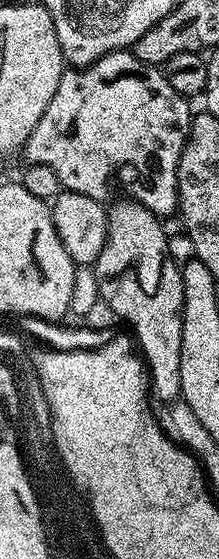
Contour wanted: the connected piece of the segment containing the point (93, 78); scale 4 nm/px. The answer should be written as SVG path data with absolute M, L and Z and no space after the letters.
M131 50L110 52L102 56L97 62L88 64L85 68L72 67L70 70L64 71L61 82L57 86L57 94L53 94L53 102L49 102L49 106L45 106L45 114L41 114L41 122L37 122L37 126L33 126L33 134L29 134L27 143L23 145L21 152L22 155L27 155L26 163L28 165L40 164L41 166L49 166L57 174L57 178L66 191L85 194L89 198L103 202L106 201L107 191L114 184L120 184L127 191L124 193L130 199L137 201L141 206L145 206L155 216L166 218L171 211L174 213L179 206L177 170L179 169L187 135L191 132L191 121L193 119L191 104L192 101L188 97L177 94L177 90L173 90L173 86L169 86L167 75L156 65L141 62L141 58L137 58L134 51Z

